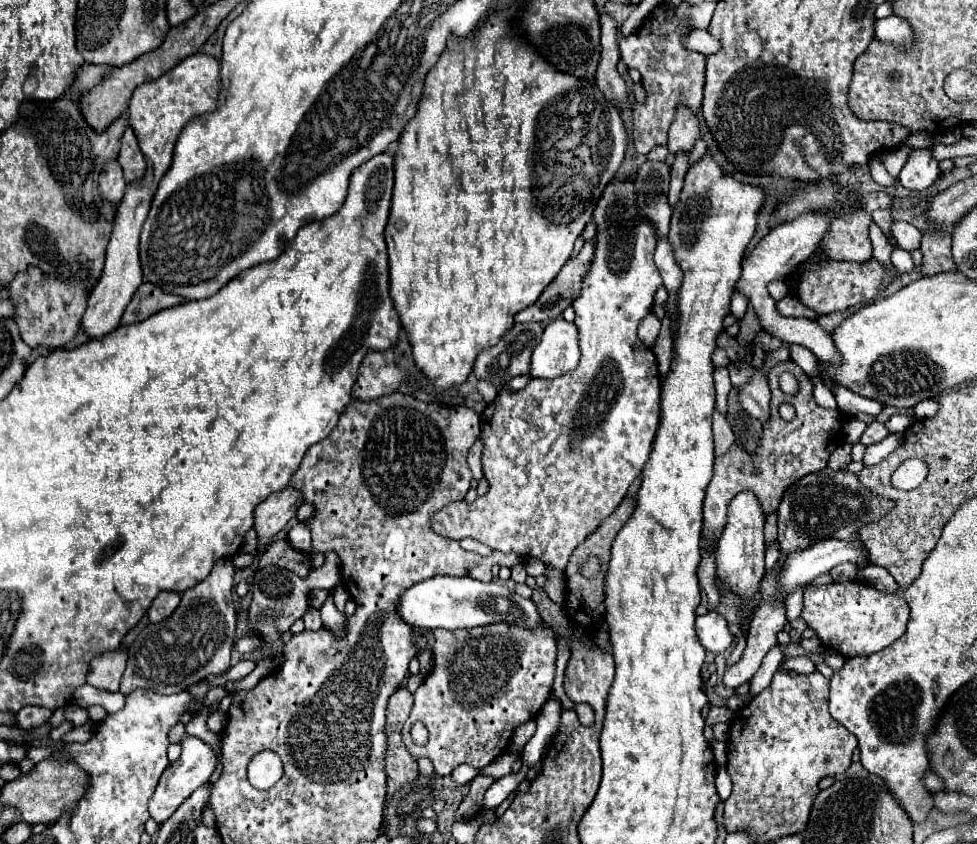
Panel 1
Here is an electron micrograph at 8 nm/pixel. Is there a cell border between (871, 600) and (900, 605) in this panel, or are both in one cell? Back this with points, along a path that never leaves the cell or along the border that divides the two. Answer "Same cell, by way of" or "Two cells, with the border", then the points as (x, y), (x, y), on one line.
Same cell, by way of (881, 607), (889, 598)

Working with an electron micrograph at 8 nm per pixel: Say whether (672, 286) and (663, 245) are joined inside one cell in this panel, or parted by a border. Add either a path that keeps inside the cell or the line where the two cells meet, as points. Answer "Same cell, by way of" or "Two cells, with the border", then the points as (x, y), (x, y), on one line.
Same cell, by way of (672, 273), (663, 262)

